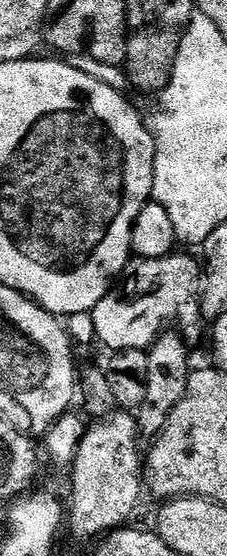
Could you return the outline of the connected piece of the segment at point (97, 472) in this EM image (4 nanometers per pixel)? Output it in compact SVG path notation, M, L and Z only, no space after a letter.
M117 410L84 431L71 465L73 490L67 514L68 525L71 524L71 532L77 539L98 539L130 523L143 493L143 458L141 450L139 454L139 442L138 419L130 411Z

